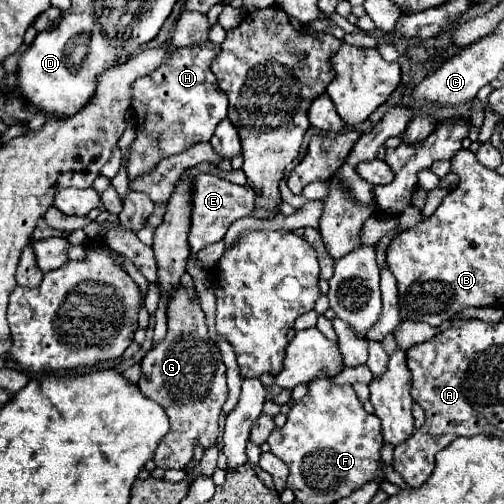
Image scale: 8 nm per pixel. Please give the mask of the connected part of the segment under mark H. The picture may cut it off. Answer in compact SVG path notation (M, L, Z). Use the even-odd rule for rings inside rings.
M211 41L173 49L167 61L131 85L131 109L137 117L139 133L127 161L129 179L151 171L163 157L209 141L215 127L227 117L227 97L209 67L215 55L219 55L219 45Z

